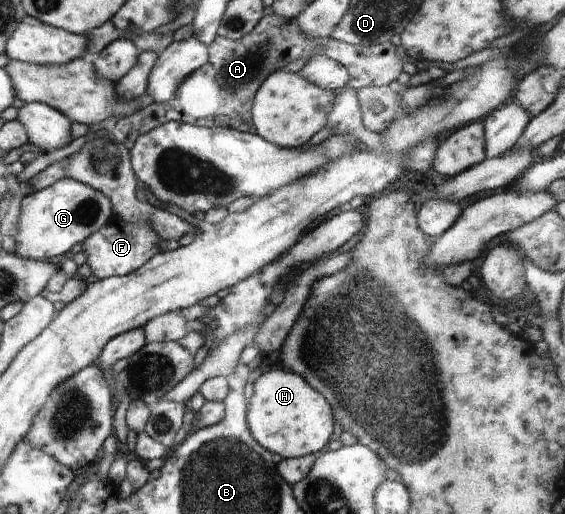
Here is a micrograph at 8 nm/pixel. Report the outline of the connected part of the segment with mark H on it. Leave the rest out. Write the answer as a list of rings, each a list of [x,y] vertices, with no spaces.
[[[285,368],[269,370],[257,378],[246,419],[253,438],[282,459],[320,454],[335,430],[332,406],[325,397],[302,376]]]

